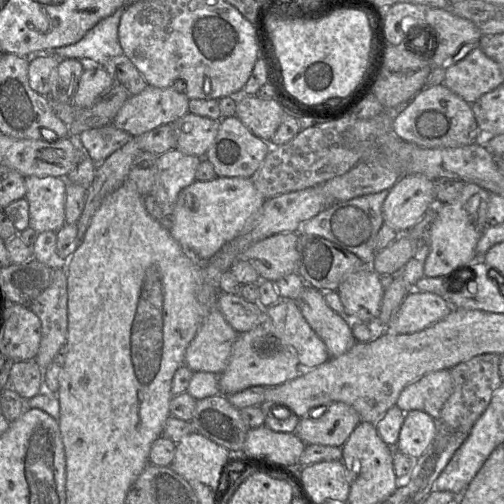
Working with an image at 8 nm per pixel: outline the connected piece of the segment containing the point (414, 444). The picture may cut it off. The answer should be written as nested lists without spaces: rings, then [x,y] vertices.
[[[421,410],[405,413],[396,448],[413,458],[421,457],[434,440],[439,422]]]

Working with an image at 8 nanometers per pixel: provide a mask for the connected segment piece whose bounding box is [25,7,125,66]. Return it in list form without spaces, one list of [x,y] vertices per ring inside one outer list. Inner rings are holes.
[[[125,7],[118,8],[113,14],[100,20],[92,27],[78,42],[66,46],[51,48],[38,52],[32,52],[25,57],[29,60],[40,55],[51,54],[63,58],[76,58],[83,62],[84,65],[95,64],[107,66],[121,57],[124,52],[118,38],[118,28]]]

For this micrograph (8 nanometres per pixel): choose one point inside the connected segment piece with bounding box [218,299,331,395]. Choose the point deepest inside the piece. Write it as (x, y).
(283, 347)

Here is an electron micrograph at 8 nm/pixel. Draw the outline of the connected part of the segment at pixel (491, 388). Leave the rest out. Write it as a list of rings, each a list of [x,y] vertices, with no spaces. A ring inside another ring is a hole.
[[[496,353],[481,354],[450,369],[453,390],[441,410],[440,424],[458,431],[471,430],[488,407],[494,392],[503,382],[499,373],[501,356]]]

